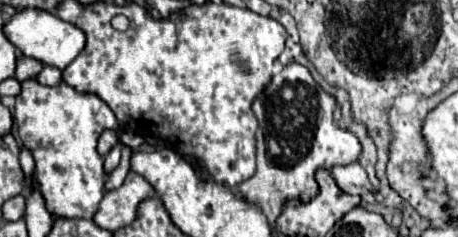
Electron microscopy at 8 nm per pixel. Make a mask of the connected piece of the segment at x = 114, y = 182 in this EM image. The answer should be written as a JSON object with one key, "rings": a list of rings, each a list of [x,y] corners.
{"rings":[[[123,148],[121,152],[121,160],[118,167],[107,176],[104,187],[106,192],[119,188],[127,174],[130,172],[130,158],[133,150],[131,148]]]}

